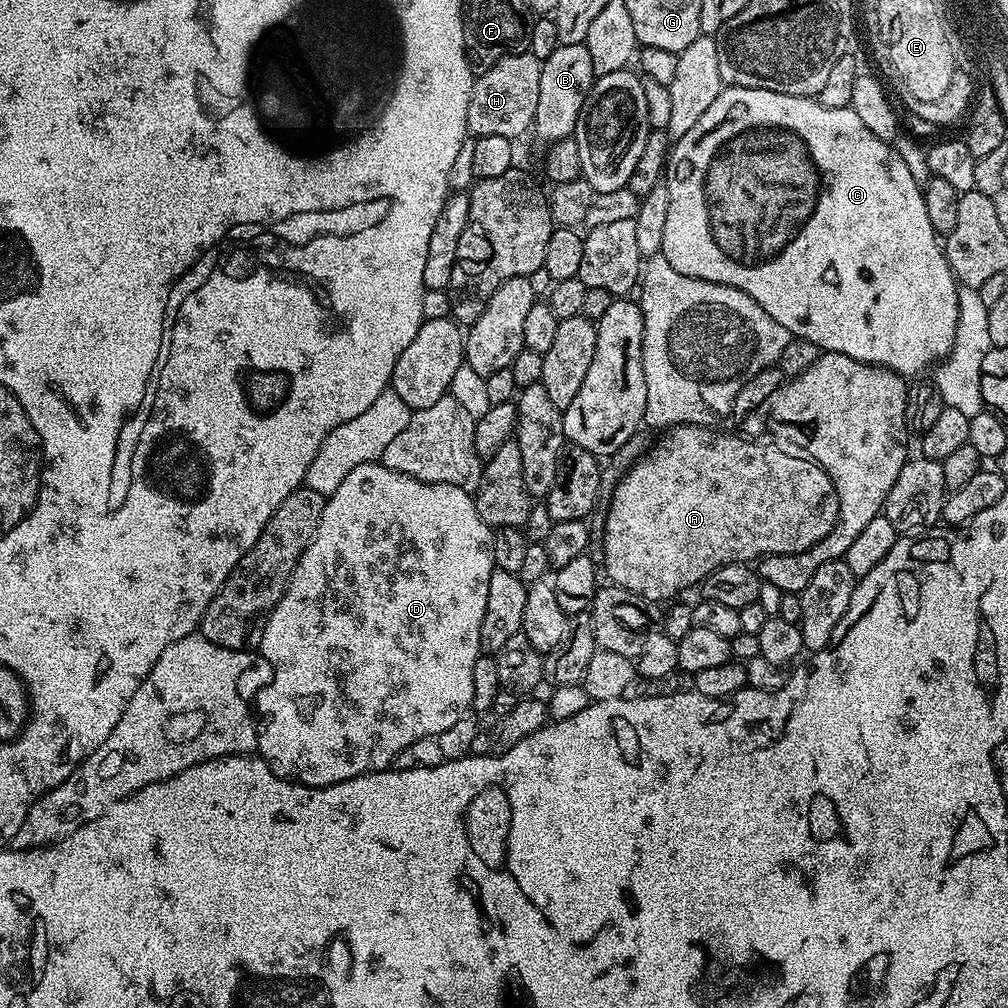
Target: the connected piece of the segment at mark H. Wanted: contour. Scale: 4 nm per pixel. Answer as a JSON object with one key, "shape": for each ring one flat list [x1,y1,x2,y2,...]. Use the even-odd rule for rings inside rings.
{"shape":[[531,50,512,52,475,77,468,107,468,130,473,137,498,134,515,141,516,136,535,125,541,63]]}

